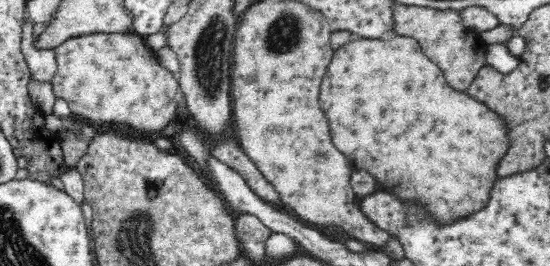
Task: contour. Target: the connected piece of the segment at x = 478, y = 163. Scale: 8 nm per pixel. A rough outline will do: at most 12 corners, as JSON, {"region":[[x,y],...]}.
{"region":[[416,38],[333,52],[317,106],[435,228],[488,208],[511,118]]}

